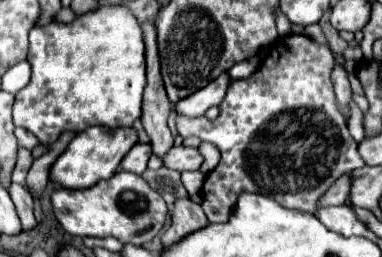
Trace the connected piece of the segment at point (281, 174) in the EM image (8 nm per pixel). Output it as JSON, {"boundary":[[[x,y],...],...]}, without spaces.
{"boundary":[[[304,34],[280,36],[268,48],[272,50],[268,50],[262,70],[256,70],[248,78],[230,82],[216,120],[208,120],[206,116],[176,118],[178,134],[182,138],[198,136],[202,142],[212,142],[222,154],[218,166],[206,176],[200,190],[202,208],[210,222],[226,222],[242,192],[268,196],[284,208],[314,212],[318,198],[338,176],[364,166],[364,160],[358,154],[358,144],[348,132],[348,120],[336,104],[334,84],[330,80],[334,66],[332,52],[318,44],[310,44]]]}

